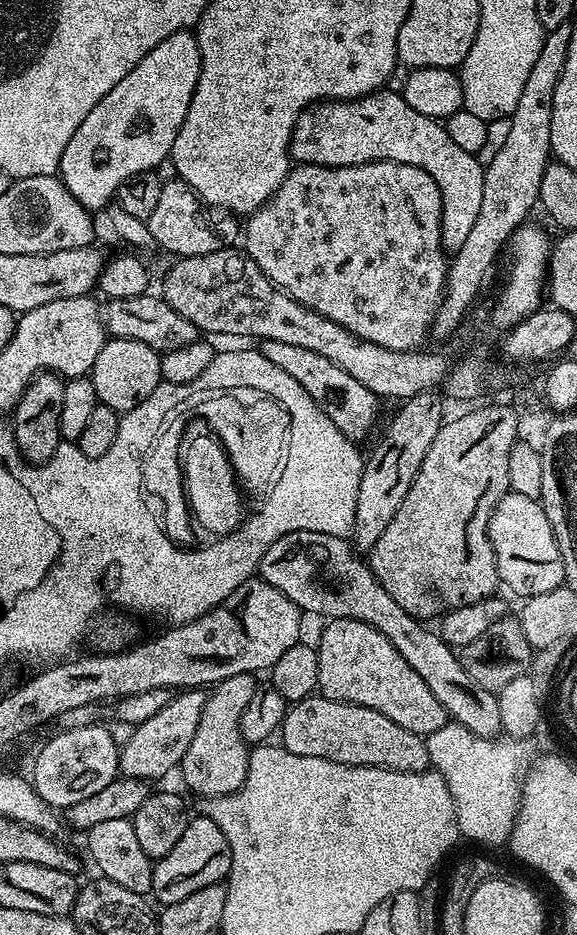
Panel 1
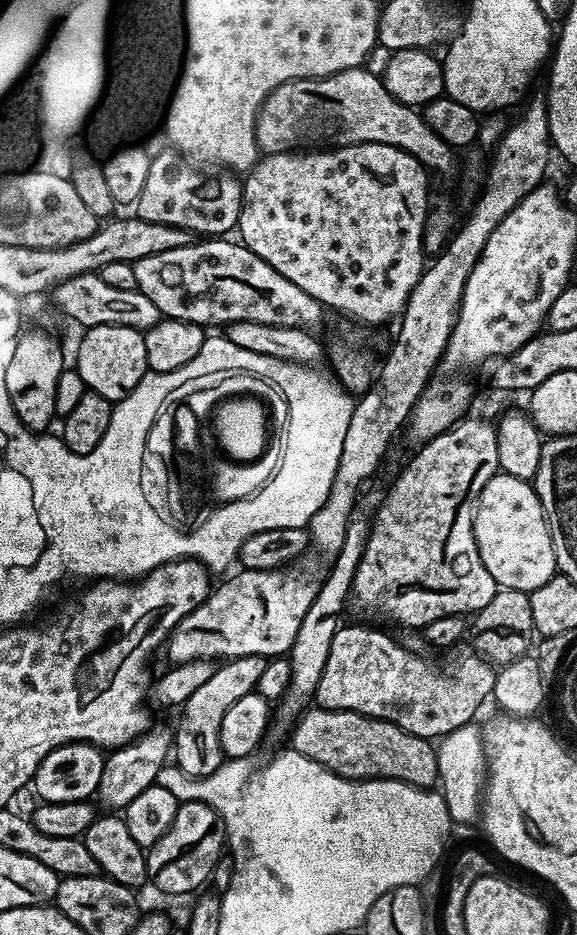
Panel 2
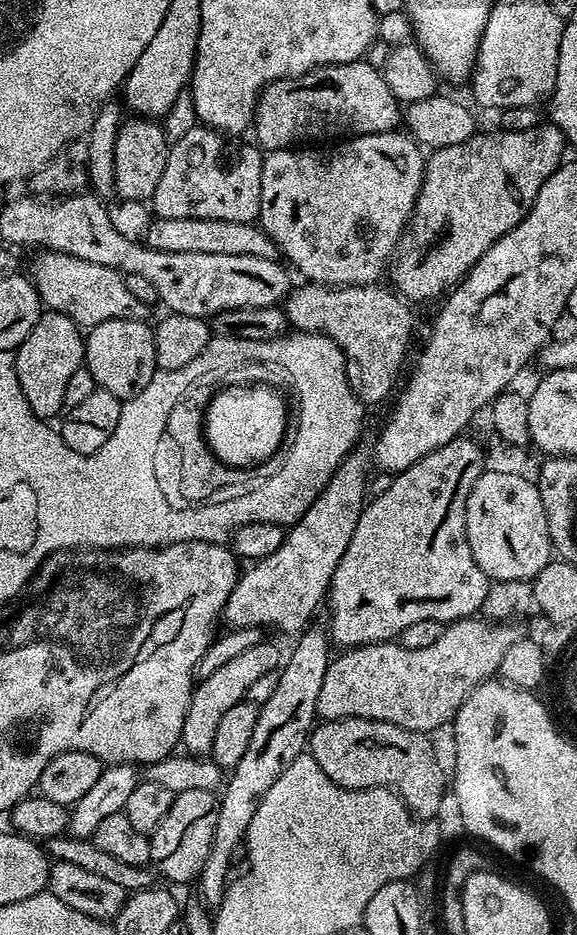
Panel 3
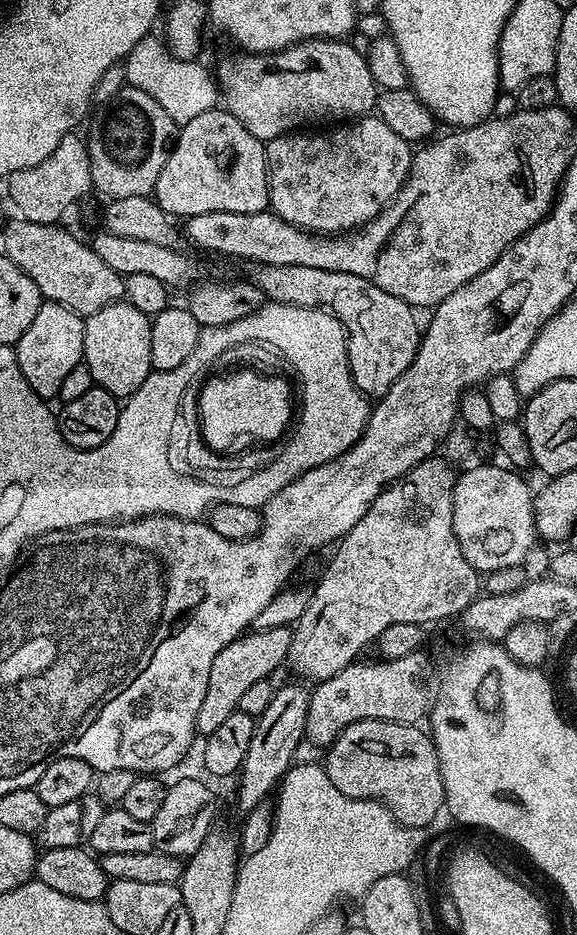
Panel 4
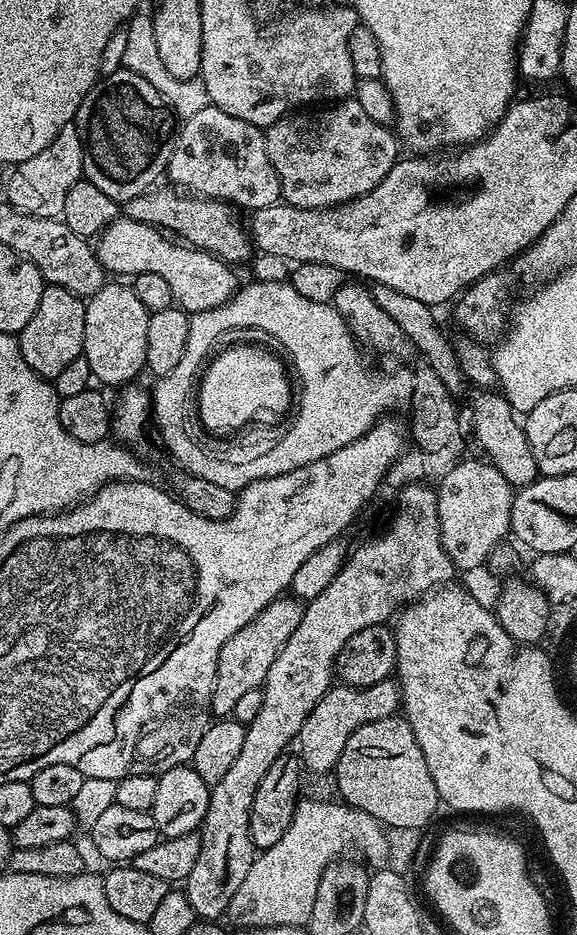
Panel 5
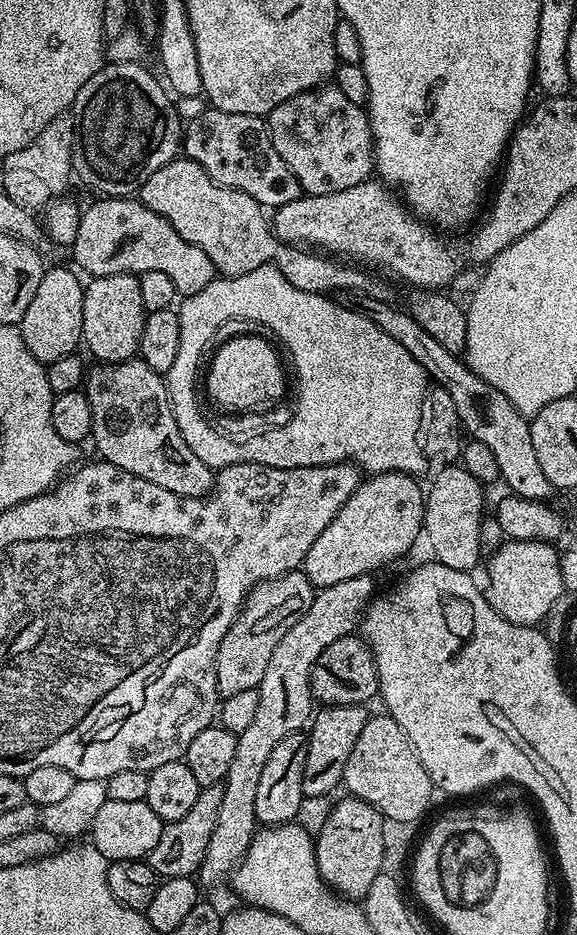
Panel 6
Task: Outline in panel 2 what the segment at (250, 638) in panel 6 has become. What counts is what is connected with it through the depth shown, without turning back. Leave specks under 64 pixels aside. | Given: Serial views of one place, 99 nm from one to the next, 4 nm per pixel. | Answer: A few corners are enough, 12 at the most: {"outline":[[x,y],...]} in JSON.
{"outline":[[268,660],[213,667],[179,709],[174,763],[213,774],[226,757],[226,710],[256,691]]}

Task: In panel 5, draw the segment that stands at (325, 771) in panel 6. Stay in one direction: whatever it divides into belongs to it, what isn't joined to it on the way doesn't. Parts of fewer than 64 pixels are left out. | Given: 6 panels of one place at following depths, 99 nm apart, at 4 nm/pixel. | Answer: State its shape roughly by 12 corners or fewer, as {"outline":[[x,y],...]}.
{"outline":[[400,685],[333,686],[310,710],[298,759],[324,776],[350,734],[401,711]]}

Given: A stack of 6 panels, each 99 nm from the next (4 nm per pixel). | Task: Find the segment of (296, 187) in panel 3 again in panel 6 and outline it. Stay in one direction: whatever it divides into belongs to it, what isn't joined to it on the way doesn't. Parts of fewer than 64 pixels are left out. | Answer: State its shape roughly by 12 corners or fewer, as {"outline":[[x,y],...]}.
{"outline":[[335,86],[268,113],[301,193],[373,175],[368,113]]}

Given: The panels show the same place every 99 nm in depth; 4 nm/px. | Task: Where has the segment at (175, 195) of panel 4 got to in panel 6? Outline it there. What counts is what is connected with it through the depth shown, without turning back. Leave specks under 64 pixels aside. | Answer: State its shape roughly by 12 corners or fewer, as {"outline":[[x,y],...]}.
{"outline":[[209,107],[182,152],[265,209],[302,195],[265,117]]}

